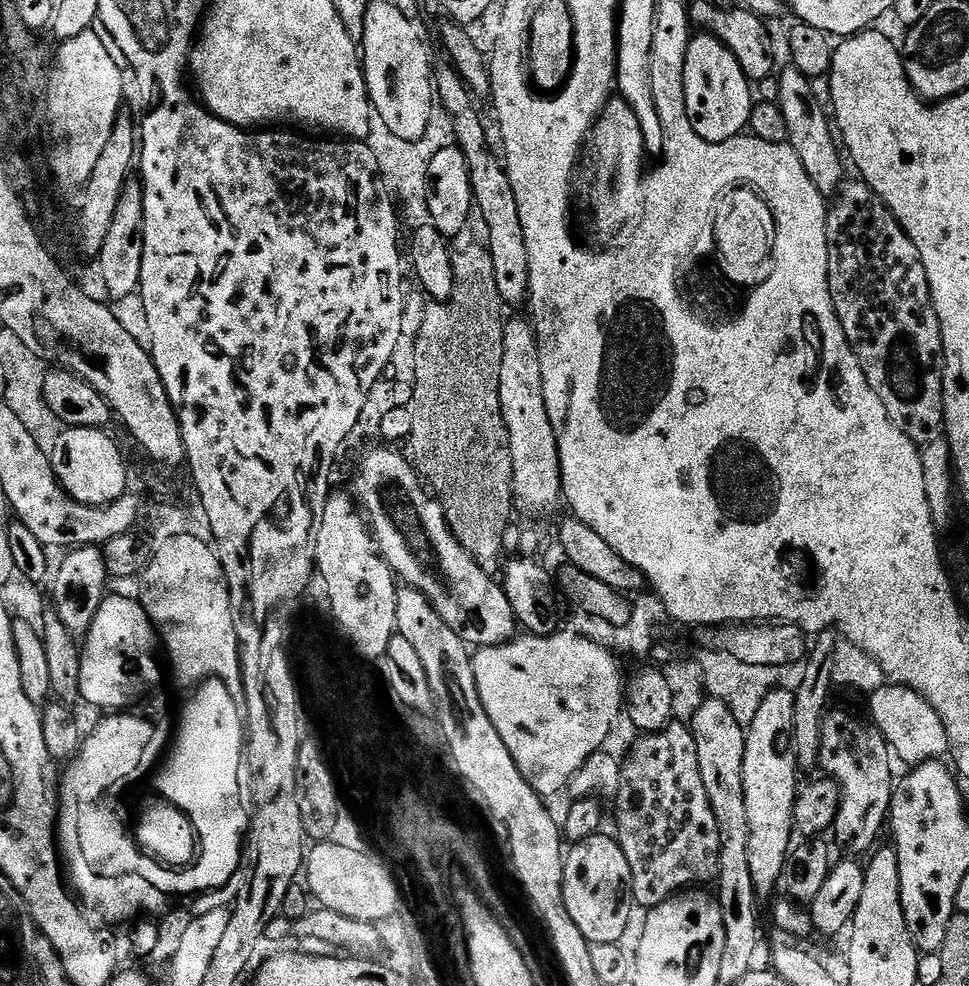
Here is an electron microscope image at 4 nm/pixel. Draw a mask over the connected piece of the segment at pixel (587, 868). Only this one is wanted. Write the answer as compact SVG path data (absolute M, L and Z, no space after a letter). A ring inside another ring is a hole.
M602 835L573 843L564 856L564 910L592 946L615 945L615 940L624 932L624 920L620 917L620 891L626 888L624 855L611 835Z

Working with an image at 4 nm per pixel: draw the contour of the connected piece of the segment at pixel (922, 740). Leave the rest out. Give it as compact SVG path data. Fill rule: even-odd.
M887 686L880 688L868 700L868 708L872 711L872 720L878 731L884 735L886 743L892 747L892 752L901 760L904 766L925 764L928 760L943 757L949 751L948 736L944 733L936 712L922 696L911 688L903 686Z

